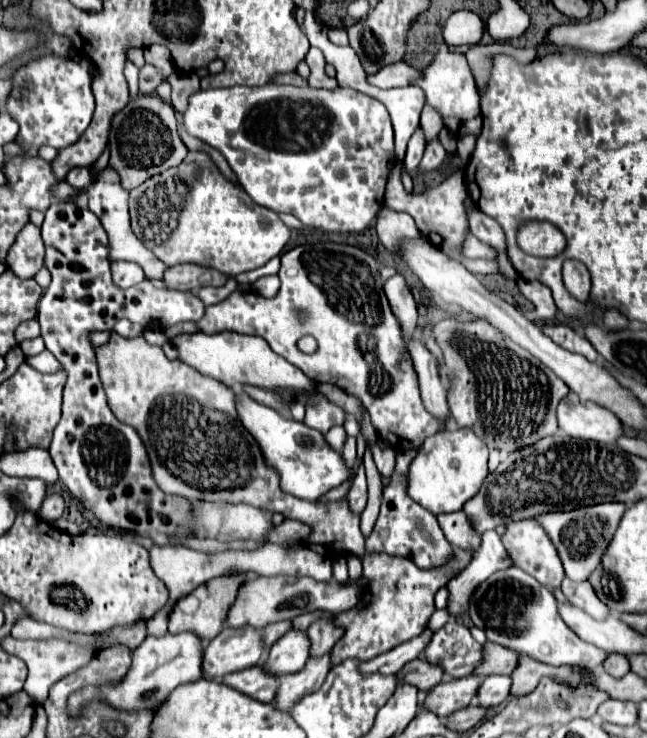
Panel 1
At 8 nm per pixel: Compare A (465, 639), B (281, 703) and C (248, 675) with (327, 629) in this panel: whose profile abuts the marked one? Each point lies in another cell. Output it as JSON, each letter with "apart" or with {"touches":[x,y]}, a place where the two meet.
{"A":"apart","B":{"touches":[319,656]},"C":"apart"}

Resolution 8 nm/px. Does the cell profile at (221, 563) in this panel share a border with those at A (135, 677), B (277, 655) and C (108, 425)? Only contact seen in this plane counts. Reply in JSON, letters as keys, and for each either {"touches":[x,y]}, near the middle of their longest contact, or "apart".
{"A":{"touches":[156,635]},"B":"apart","C":{"touches":[162,546]}}

